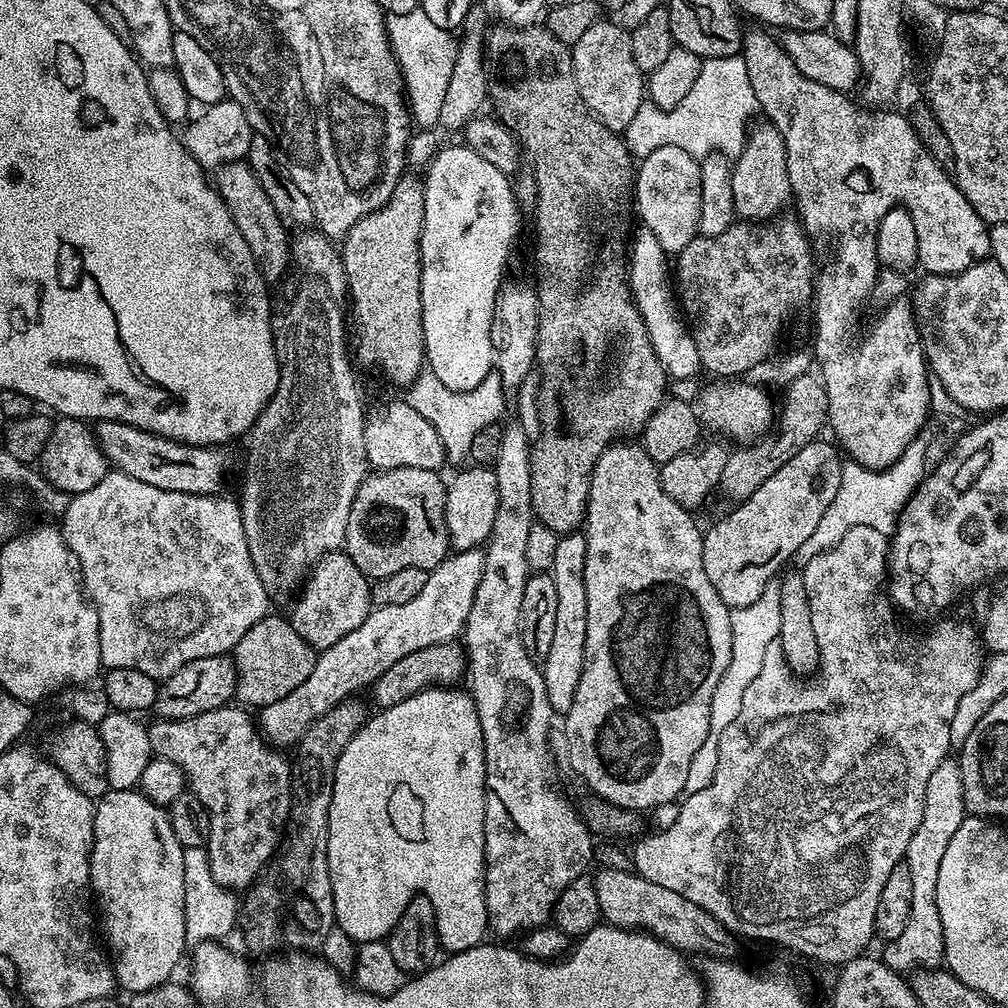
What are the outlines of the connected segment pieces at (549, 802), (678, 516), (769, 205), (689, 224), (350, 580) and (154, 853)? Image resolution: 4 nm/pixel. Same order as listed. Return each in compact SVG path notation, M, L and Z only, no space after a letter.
M508 424L504 433L500 436L500 445L496 448L496 489L498 490L498 514L494 514L494 526L492 533L488 536L486 547L483 549L484 565L482 566L482 578L478 582L478 590L474 590L474 606L470 606L468 623L464 626L462 633L462 644L466 649L466 676L472 679L470 695L478 710L478 722L482 726L482 742L484 743L484 846L482 855L484 857L484 893L486 894L486 910L488 911L488 927L500 936L519 937L534 928L545 927L552 920L552 911L556 909L558 898L562 890L566 890L575 880L581 879L588 868L588 859L592 856L593 833L589 832L587 824L584 823L581 813L576 812L568 805L568 800L562 793L556 792L552 785L552 779L556 776L556 764L552 761L552 748L548 745L548 735L552 732L552 719L554 713L550 706L550 698L546 698L546 686L544 685L544 673L541 665L528 657L522 646L522 634L520 633L520 611L522 610L522 590L526 586L530 575L530 569L526 562L526 538L530 535L530 526L534 523L532 511L532 452L527 438L524 424Z
M614 442L607 450L600 455L598 462L592 468L592 477L588 483L588 508L584 511L584 522L582 525L583 535L588 537L586 542L586 662L582 666L582 678L578 678L578 691L574 694L574 706L570 706L568 712L563 713L564 720L564 744L568 747L568 764L596 791L595 795L601 800L608 801L609 804L617 804L619 808L630 808L633 810L653 810L663 803L675 801L681 795L686 786L686 778L690 774L690 762L694 762L694 754L698 754L698 746L706 742L710 734L710 706L714 702L714 690L718 690L718 682L722 674L726 674L726 666L730 666L730 654L732 653L732 627L730 618L732 613L730 609L718 598L718 590L714 590L710 578L706 578L706 570L702 566L702 546L704 545L704 532L702 528L696 525L696 520L689 509L678 506L666 490L662 490L660 481L660 470L658 465L648 457L646 450L639 443L628 444L632 442Z
M760 122L756 129L747 133L744 148L732 164L732 185L734 186L734 206L736 216L744 222L767 222L785 211L784 203L789 203L792 191L790 178L786 174L786 142L773 124Z
M658 146L649 156L643 157L635 169L634 202L636 212L640 215L639 223L658 238L658 246L669 254L679 254L690 246L692 239L698 235L698 218L702 214L702 174L700 160L691 156L682 146Z
M343 550L328 552L321 560L313 564L311 572L308 573L302 585L302 591L295 600L296 605L290 613L294 630L298 630L300 637L311 648L317 650L334 646L338 638L346 638L350 630L362 626L362 622L366 622L366 618L372 613L374 607L372 584L368 577L362 574L362 570L354 566L348 553Z
M109 789L104 793L103 796L99 797L99 800L95 803L95 818L94 818L94 830L92 831L92 848L91 848L91 884L93 890L93 897L96 903L96 910L98 913L98 924L102 926L102 930L104 932L104 936L108 942L106 943L109 955L110 955L110 963L112 966L112 971L115 974L116 983L122 989L124 988L125 993L131 994L134 992L145 992L146 990L157 988L160 984L167 983L173 976L171 976L172 972L175 970L183 952L186 952L187 944L185 942L185 879L183 877L183 863L182 858L184 857L184 848L181 846L181 843L178 842L178 838L174 835L173 827L170 826L170 820L168 818L167 811L161 806L154 803L148 796L144 795L143 792L132 789L130 791L114 791Z

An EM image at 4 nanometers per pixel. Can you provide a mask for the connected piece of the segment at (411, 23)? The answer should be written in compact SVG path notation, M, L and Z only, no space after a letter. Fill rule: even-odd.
M420 8L410 10L410 14L388 16L386 23L392 55L400 66L402 87L411 119L417 129L435 128L442 114L446 86L450 86L450 76L454 74L457 41L449 29L430 22L430 18L426 18Z

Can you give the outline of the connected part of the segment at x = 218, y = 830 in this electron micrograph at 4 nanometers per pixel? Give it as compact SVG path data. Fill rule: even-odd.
M225 706L218 710L206 710L206 714L194 714L190 718L182 718L181 720L161 720L153 719L153 724L147 725L148 737L150 738L150 746L153 753L159 759L174 762L184 772L187 791L198 798L198 802L202 802L202 806L206 806L206 814L210 818L210 830L208 831L208 861L210 862L210 874L214 874L214 882L218 882L229 890L244 890L256 881L256 877L264 871L264 867L268 865L268 861L276 855L280 842L284 834L284 828L288 825L288 815L292 809L292 765L289 757L285 755L281 749L271 745L264 739L259 727L247 716L249 713L243 707Z

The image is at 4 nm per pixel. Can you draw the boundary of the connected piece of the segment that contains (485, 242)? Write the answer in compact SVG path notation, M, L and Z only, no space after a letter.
M445 146L426 169L424 197L426 214L422 222L420 261L422 262L422 326L424 327L424 359L431 372L444 386L454 391L472 391L494 368L490 326L496 294L505 283L504 267L520 228L522 209L516 202L511 179L498 166L490 166L486 158L478 158L467 146Z

